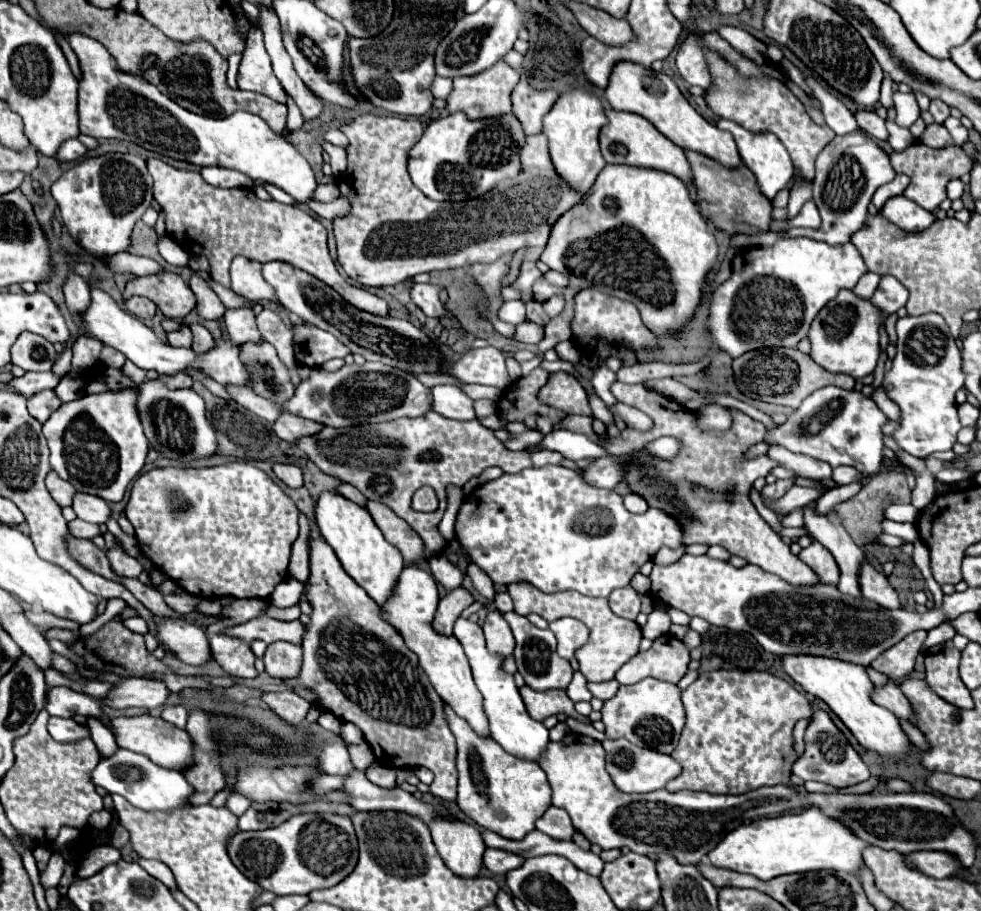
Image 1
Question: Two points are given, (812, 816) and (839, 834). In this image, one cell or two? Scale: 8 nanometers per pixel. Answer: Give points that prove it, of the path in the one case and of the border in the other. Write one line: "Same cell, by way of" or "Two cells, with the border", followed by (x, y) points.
Same cell, by way of (824, 831)

